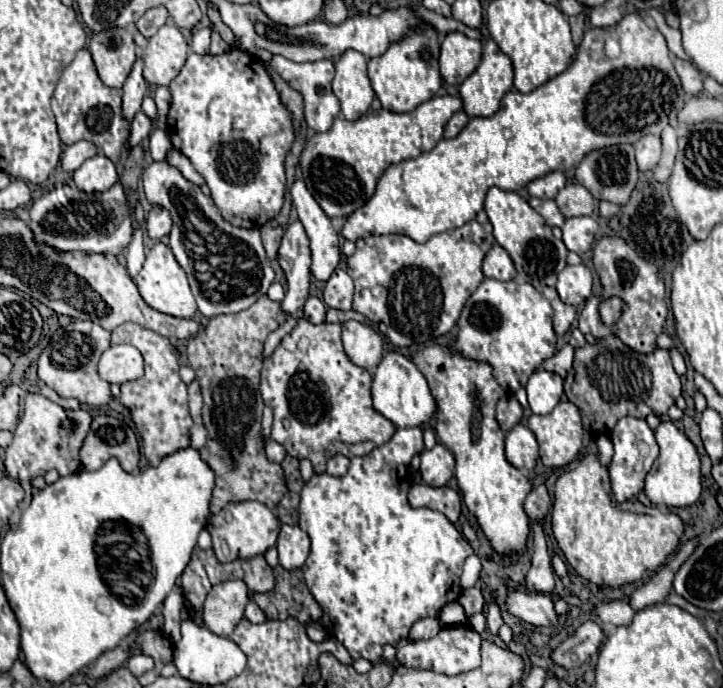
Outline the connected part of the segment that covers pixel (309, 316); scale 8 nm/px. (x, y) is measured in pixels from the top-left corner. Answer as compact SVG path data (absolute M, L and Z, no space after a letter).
M308 297L306 305L304 305L304 319L314 325L326 323L326 307L318 297Z

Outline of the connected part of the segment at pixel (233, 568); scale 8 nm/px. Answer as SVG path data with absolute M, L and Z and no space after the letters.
M198 549L198 557L202 559L212 585L228 579L242 579L248 585L250 593L266 593L266 591L272 591L274 587L274 573L272 573L272 567L266 563L264 555L220 563L212 549L206 549L206 551Z

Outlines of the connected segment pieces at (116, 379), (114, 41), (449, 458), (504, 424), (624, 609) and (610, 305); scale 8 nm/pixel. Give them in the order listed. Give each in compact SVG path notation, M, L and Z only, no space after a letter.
M114 345L102 353L98 373L108 383L128 383L144 375L144 359L136 347Z
M106 29L94 33L88 51L106 87L120 89L136 61L136 43L130 29Z
M436 443L432 449L424 449L420 453L420 473L426 485L430 487L444 487L452 475L454 475L454 455L452 451L442 445Z
M504 395L500 401L498 401L498 407L496 407L496 419L498 419L498 425L504 433L508 433L520 419L522 419L522 407L520 403L516 401L514 395Z
M612 601L612 603L598 603L594 605L594 613L606 625L626 625L634 617L634 609L626 601Z
M610 297L610 299L606 299L606 301L602 303L602 307L600 307L602 321L604 321L606 325L614 323L614 319L618 319L620 311L622 311L622 301L620 301L618 297Z

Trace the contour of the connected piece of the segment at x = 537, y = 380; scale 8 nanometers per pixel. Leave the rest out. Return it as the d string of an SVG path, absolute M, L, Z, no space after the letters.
M534 371L532 377L526 383L528 403L530 403L532 413L548 415L562 399L564 393L562 383L564 383L564 380L556 373Z

